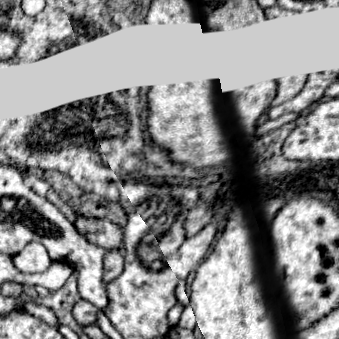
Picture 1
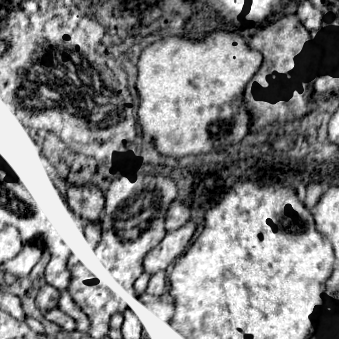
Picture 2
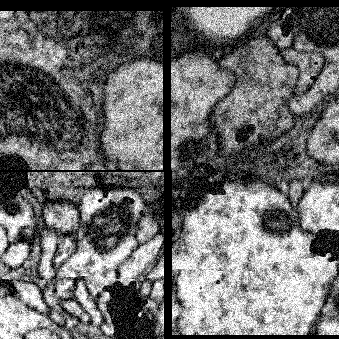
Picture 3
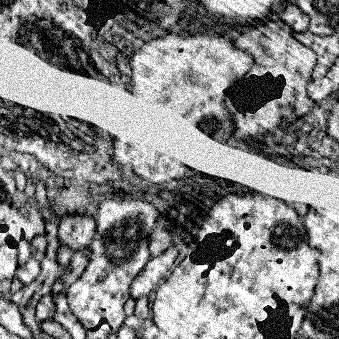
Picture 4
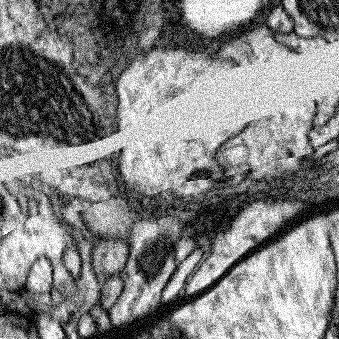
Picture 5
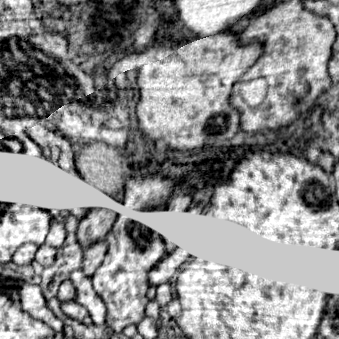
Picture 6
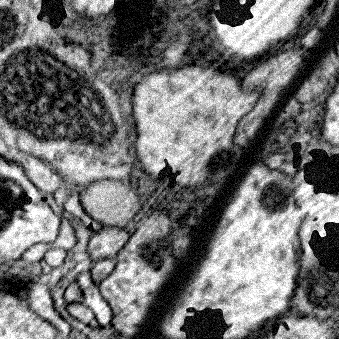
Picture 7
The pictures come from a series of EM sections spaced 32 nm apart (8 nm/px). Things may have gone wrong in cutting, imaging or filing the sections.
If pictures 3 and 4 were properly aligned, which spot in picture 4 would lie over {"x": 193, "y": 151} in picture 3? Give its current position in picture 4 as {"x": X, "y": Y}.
{"x": 213, "y": 128}

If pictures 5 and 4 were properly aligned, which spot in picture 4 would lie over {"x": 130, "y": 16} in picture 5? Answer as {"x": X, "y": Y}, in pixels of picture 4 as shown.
{"x": 145, "y": 6}

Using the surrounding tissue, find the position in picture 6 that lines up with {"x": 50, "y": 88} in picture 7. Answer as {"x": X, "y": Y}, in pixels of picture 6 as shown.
{"x": 25, "y": 72}

